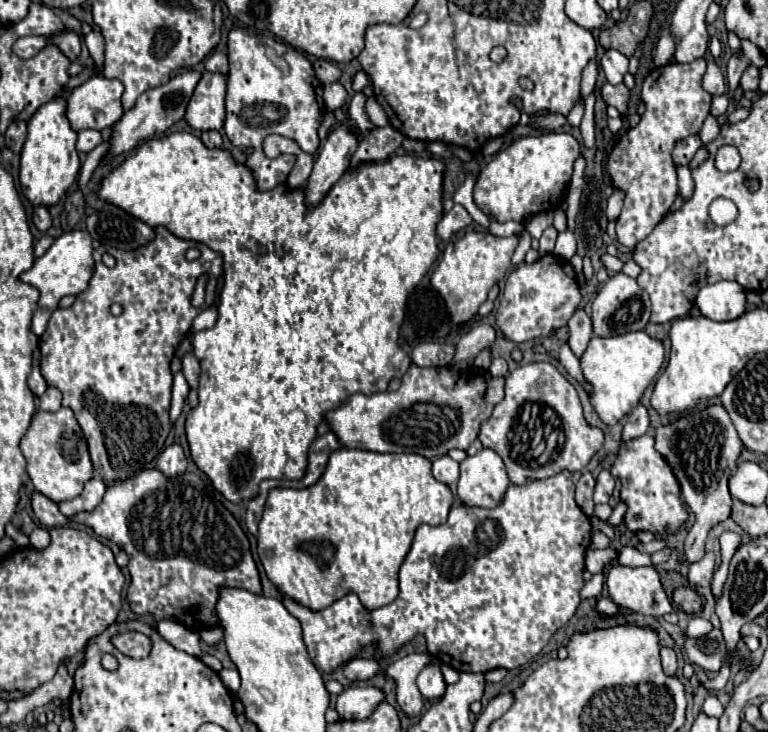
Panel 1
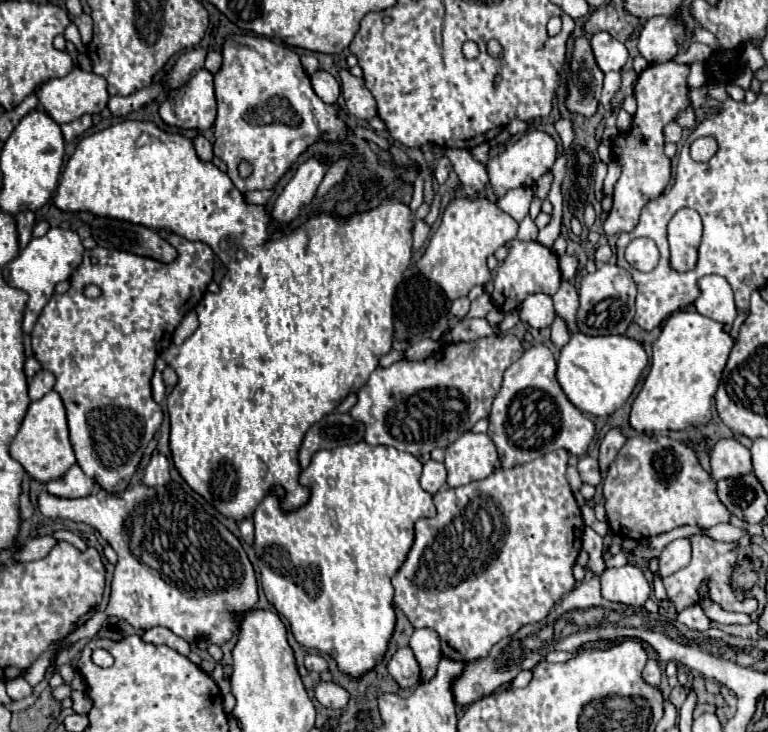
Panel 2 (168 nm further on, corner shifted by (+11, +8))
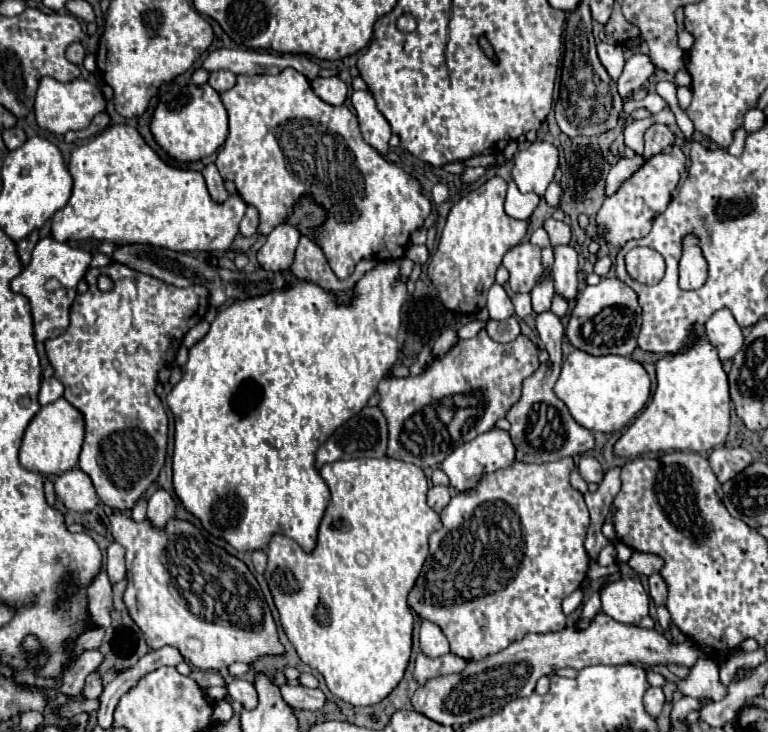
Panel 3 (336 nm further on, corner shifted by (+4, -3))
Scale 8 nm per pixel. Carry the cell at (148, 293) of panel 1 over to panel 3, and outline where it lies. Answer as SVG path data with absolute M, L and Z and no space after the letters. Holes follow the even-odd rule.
M121 263L89 269L85 275L89 291L75 297L69 329L45 343L55 377L65 387L65 399L85 417L85 443L79 455L79 467L91 477L97 497L115 511L133 509L141 495L159 477L167 451L167 413L155 395L157 373L175 361L183 335L197 325L209 307L207 289L193 285L187 289L171 287L151 275L135 273ZM107 275L113 281L111 291L101 291L97 279Z

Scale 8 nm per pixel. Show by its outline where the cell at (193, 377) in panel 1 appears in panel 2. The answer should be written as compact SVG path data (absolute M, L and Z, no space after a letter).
M192 310L192 312L188 312L188 316L184 316L184 320L180 320L180 324L178 324L172 340L176 344L182 344L196 328L198 328L198 318L196 318L196 312Z

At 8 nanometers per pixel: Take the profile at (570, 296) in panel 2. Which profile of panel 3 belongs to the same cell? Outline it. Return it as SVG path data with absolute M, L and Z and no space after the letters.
M555 245L553 253L555 291L569 301L577 295L577 251L571 245Z

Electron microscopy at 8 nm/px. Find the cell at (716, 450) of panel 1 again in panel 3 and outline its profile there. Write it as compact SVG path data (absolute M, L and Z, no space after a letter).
M659 573L649 575L649 595L655 605L665 605L667 599L667 585Z

